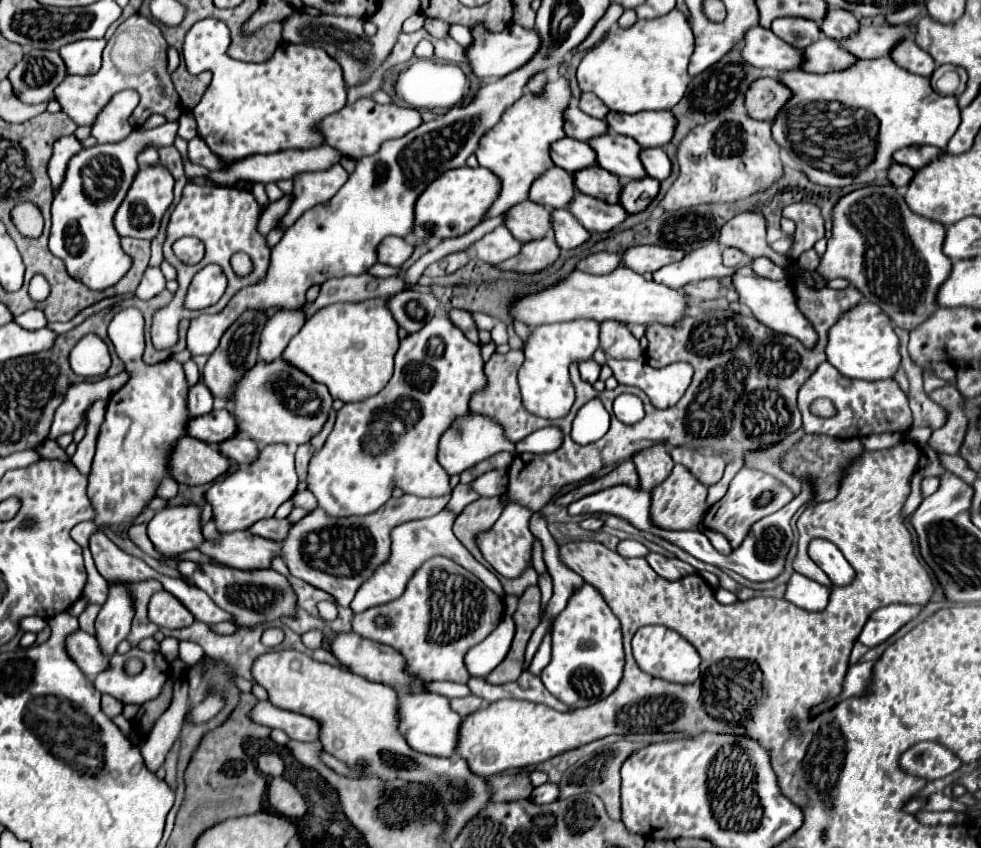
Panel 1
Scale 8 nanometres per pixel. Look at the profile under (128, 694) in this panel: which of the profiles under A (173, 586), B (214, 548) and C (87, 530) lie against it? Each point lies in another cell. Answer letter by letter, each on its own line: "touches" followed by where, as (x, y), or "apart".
A: apart
B: apart
C: apart

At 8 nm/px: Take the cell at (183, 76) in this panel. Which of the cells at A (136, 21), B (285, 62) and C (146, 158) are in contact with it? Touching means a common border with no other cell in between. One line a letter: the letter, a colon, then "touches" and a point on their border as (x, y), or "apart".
A: touches (176, 92)
B: touches (207, 86)
C: apart

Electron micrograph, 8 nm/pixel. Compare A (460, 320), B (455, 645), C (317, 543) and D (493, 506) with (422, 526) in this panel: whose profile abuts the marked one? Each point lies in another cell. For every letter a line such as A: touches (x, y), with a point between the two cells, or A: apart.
A: apart
B: touches (419, 567)
C: touches (389, 549)
D: touches (466, 547)

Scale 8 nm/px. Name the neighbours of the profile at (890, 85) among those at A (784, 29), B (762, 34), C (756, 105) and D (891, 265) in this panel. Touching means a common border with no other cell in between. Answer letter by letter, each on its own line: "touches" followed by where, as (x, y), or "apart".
A: apart
B: touches (786, 70)
C: touches (787, 100)
D: touches (867, 184)

